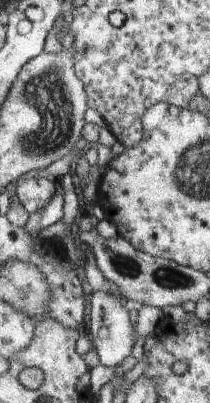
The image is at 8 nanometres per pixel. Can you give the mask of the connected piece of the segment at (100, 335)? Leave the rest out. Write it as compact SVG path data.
M109 286L90 296L89 332L93 336L92 345L97 350L100 363L116 367L134 351L134 334L136 334L129 311L123 306L123 299L116 297Z

